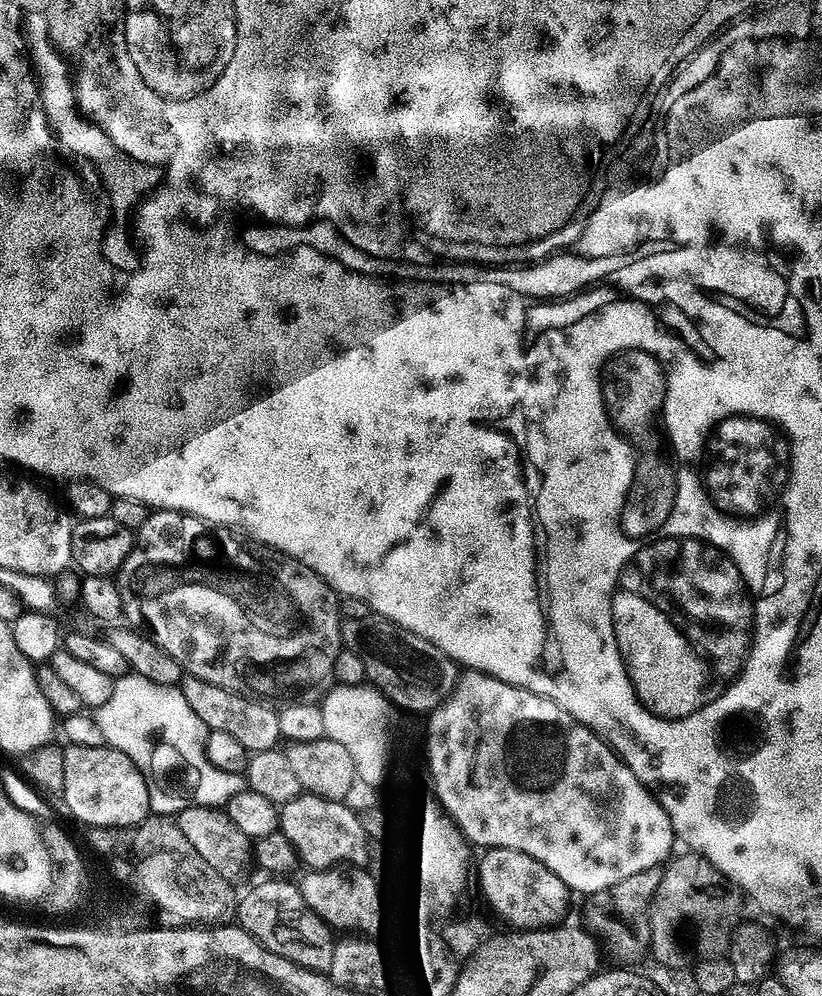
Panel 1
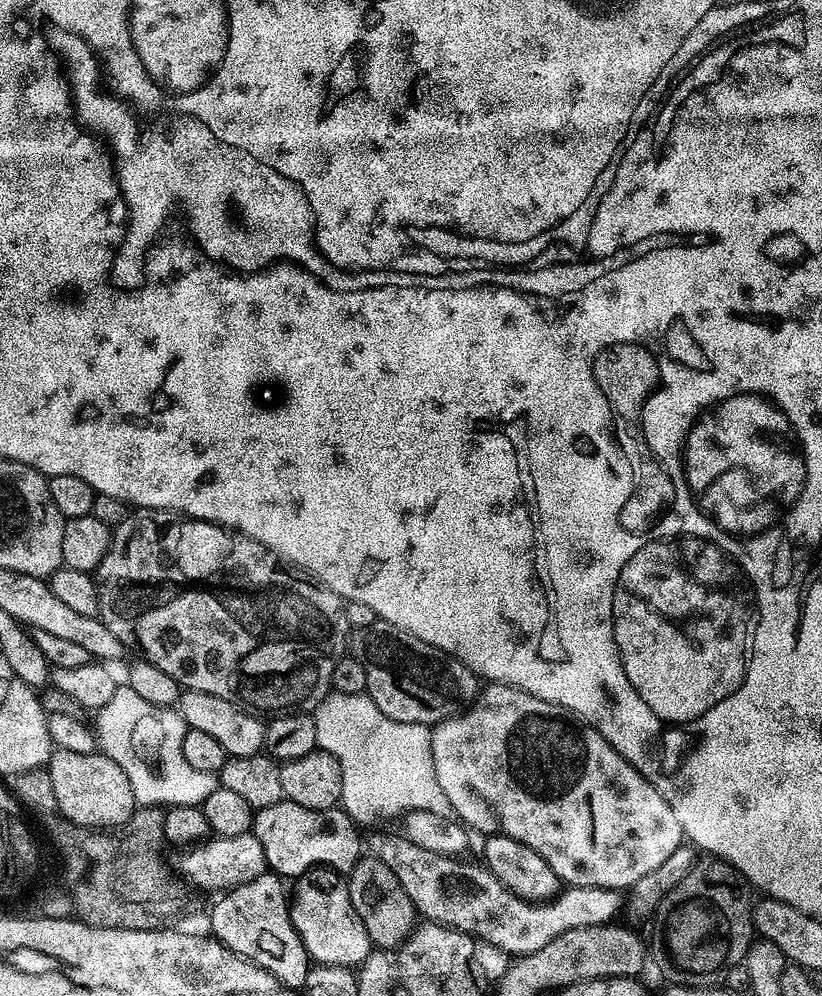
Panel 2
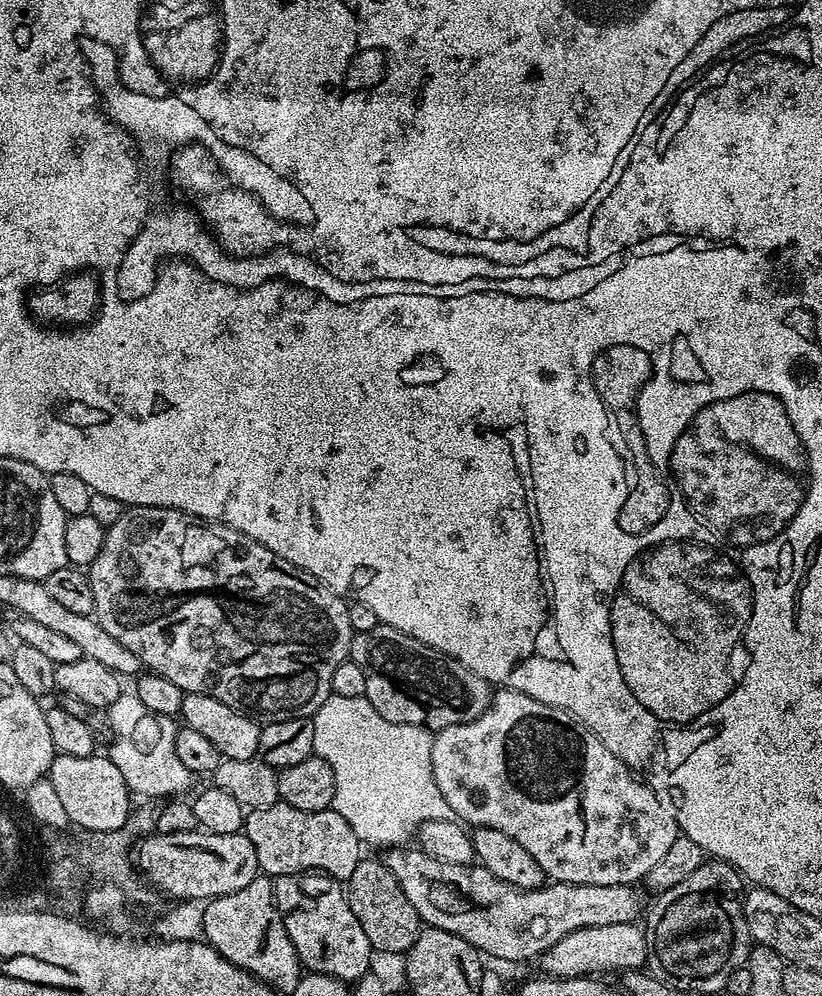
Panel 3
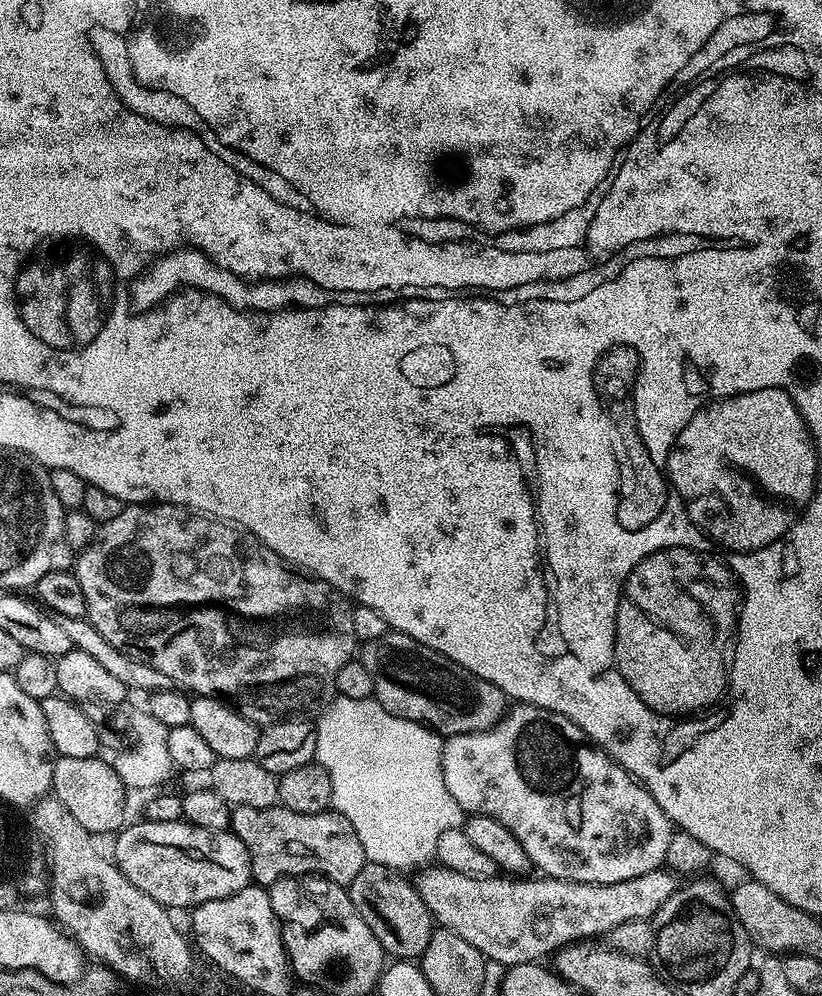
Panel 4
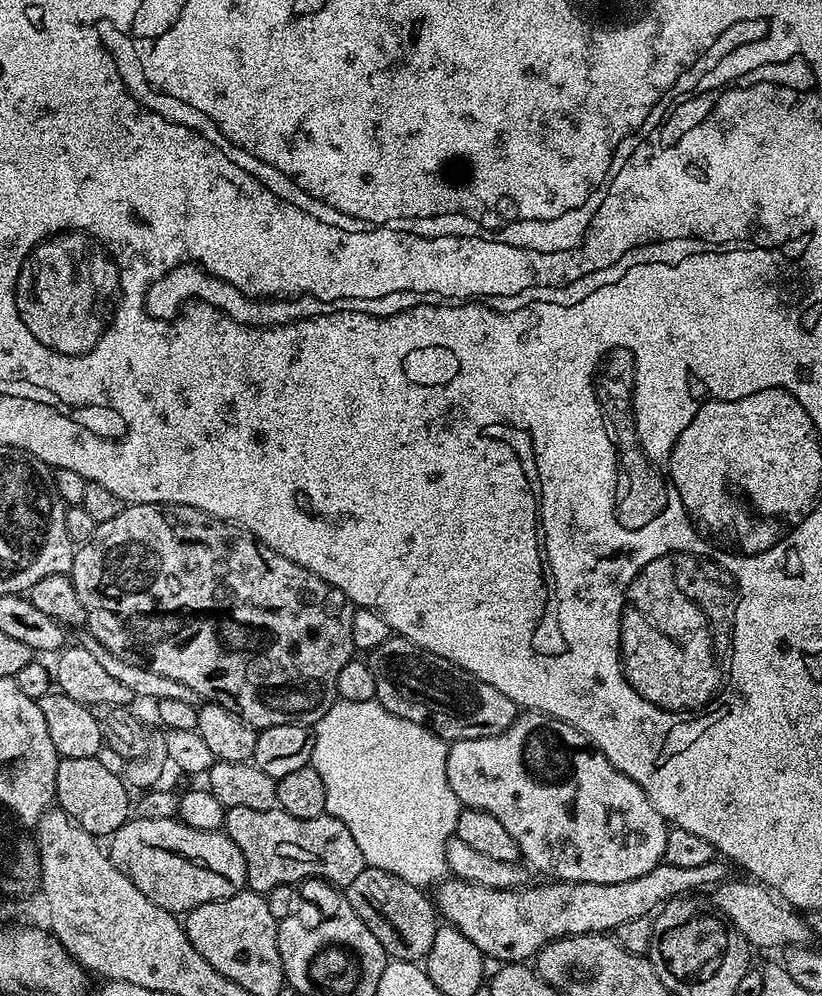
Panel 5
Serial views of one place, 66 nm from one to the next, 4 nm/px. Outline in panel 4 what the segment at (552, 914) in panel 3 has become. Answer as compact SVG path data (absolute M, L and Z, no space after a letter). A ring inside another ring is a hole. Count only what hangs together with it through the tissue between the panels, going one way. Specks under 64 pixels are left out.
M443 866L432 867L421 867L415 873L414 885L433 921L443 931L458 934L458 938L466 938L470 946L477 948L497 966L534 964L543 961L543 956L551 957L567 945L587 941L587 936L607 937L618 926L622 926L622 922L648 920L655 916L662 902L666 902L666 898L670 898L670 894L674 894L678 887L677 877L663 867L638 874L638 878L626 878L626 882L613 884L587 884L551 878L501 878L499 875L474 878Z

